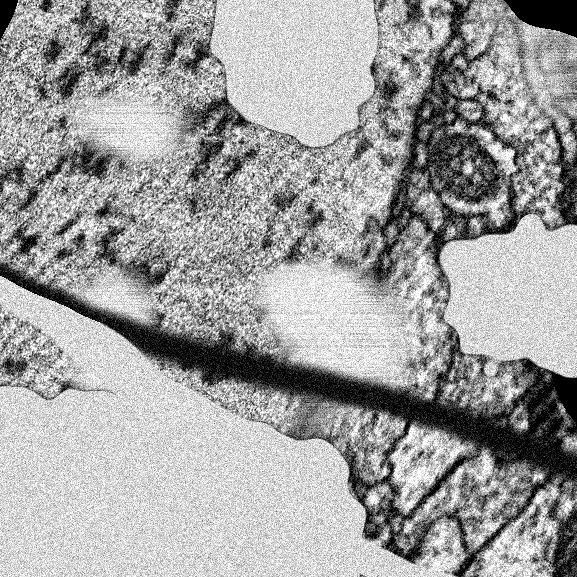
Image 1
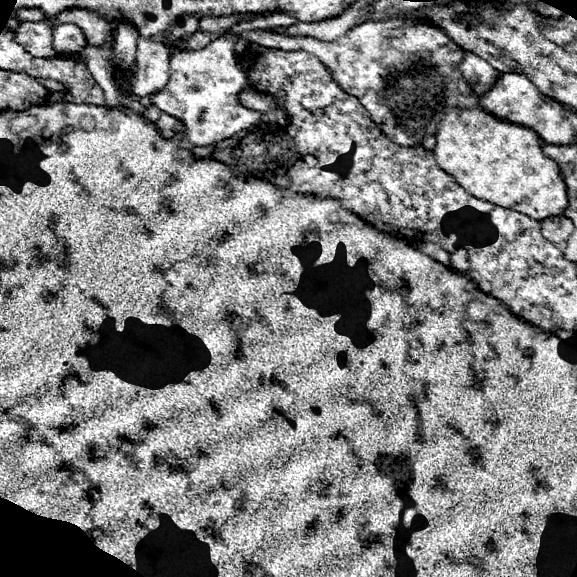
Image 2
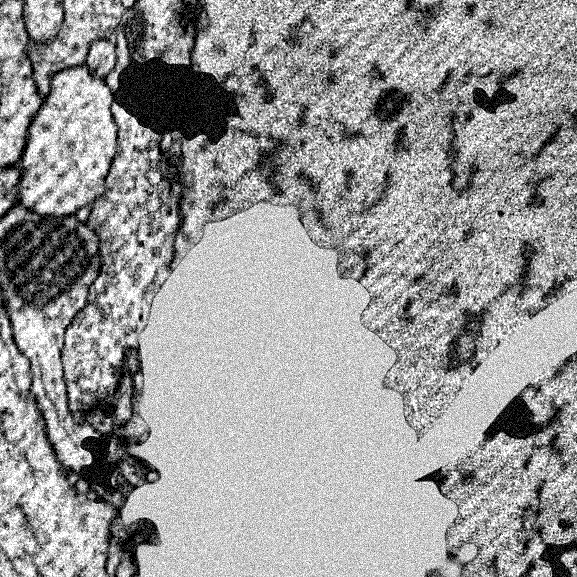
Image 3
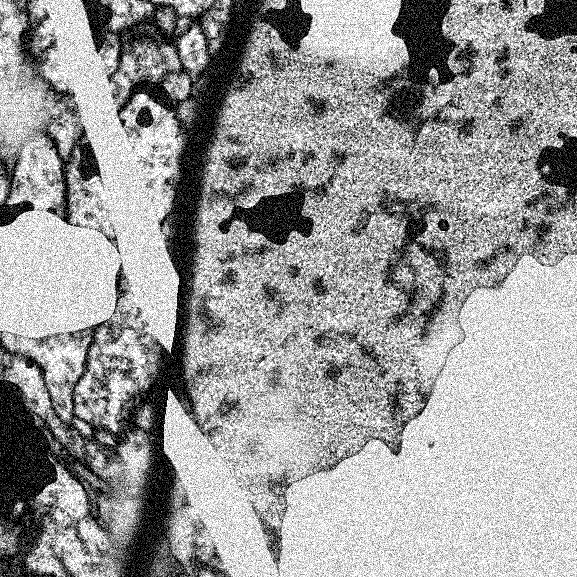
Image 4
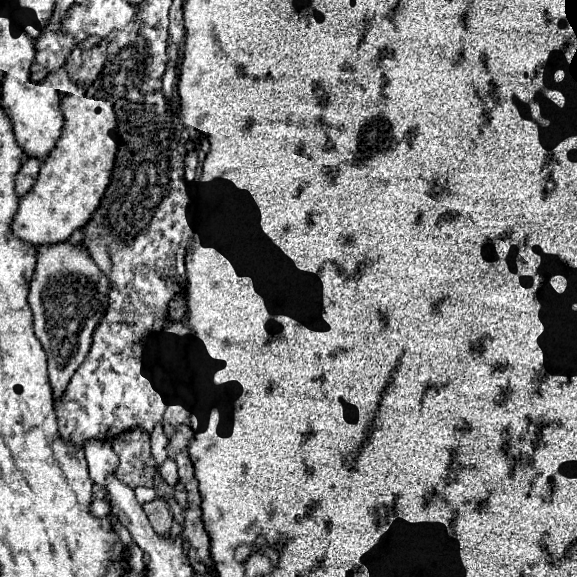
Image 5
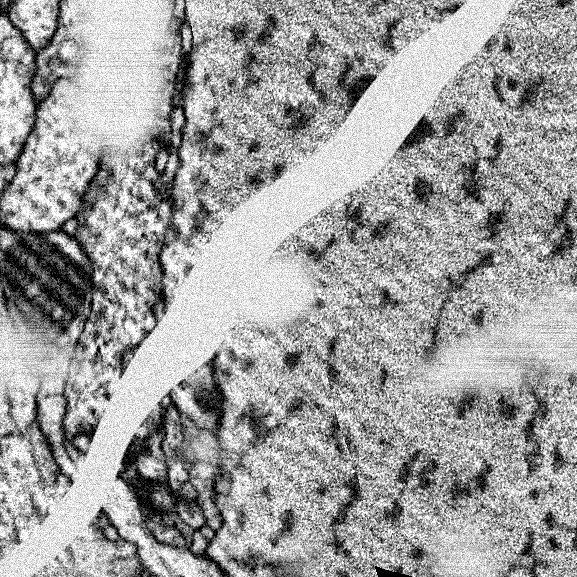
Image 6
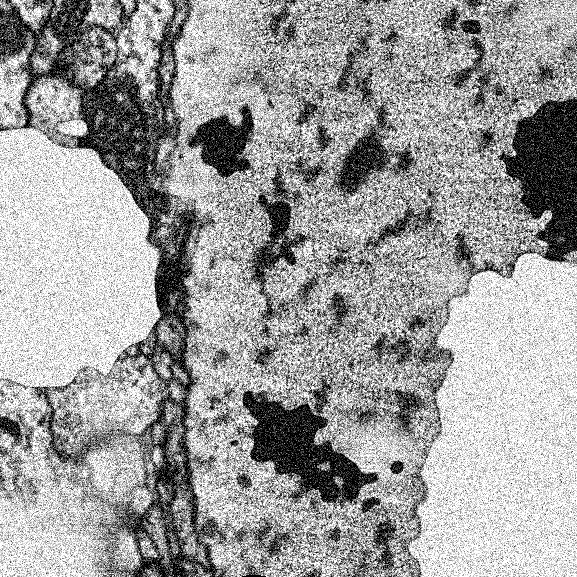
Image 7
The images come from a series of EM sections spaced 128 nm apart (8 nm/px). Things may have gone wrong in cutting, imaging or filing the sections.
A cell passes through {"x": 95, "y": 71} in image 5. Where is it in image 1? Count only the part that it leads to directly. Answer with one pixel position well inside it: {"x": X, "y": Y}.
{"x": 377, "y": 498}

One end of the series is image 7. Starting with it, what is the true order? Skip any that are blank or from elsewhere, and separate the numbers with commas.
7, 5, 6, 3, 2, 4, 1

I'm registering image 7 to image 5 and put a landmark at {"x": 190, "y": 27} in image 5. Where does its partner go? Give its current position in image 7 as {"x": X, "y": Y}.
{"x": 191, "y": 28}

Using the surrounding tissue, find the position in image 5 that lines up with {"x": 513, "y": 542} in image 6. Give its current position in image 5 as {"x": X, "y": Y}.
{"x": 508, "y": 544}

